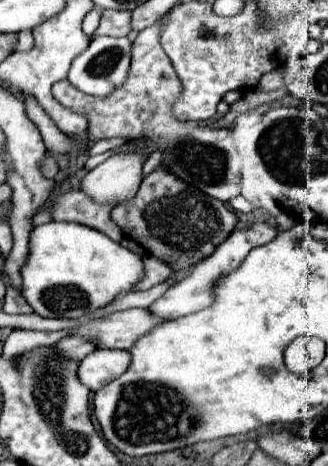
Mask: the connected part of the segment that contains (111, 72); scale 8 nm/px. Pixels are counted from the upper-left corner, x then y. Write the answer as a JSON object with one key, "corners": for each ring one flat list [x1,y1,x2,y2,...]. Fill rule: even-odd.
{"corners":[[113,36,91,38,89,48,73,60,69,70,69,82,85,94,103,96,103,94,109,94,113,88,117,88,121,82,125,82,129,72,129,62,131,62,129,38,113,38]]}

